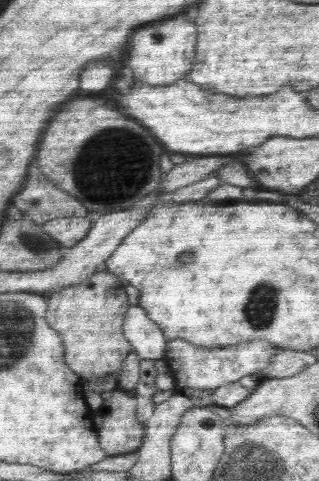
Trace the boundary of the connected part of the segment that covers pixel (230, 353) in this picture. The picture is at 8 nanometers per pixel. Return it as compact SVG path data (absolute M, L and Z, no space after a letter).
M175 339L166 344L163 359L168 364L169 373L175 378L178 388L208 390L237 382L243 376L258 376L259 372L263 372L269 366L269 362L280 349L263 339L243 341L224 347L201 347L183 339Z

